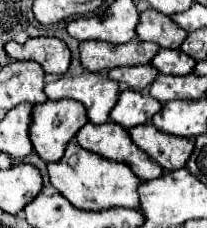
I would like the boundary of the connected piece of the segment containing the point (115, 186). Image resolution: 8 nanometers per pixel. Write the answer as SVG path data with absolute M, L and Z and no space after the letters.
M75 140L67 146L67 152L59 162L47 164L47 170L51 184L79 210L107 210L115 206L139 208L137 188L141 186L141 180L131 172L131 168L87 152Z

